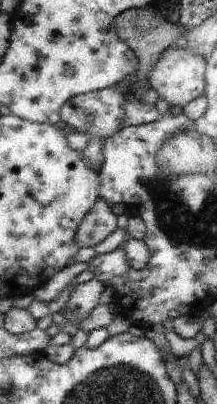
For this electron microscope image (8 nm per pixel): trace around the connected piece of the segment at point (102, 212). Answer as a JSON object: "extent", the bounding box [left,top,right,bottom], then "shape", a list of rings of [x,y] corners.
{"extent":[78,197,117,247],"shape":[[[99,197],[98,204],[91,209],[90,214],[83,221],[78,231],[79,247],[95,247],[107,237],[111,237],[117,231],[117,215],[113,213],[111,205]]]}

